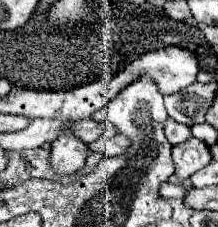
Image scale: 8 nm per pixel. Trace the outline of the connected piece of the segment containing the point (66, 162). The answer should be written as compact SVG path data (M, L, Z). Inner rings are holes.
M66 130L66 132L62 132L62 136L58 136L52 142L50 164L60 174L72 174L84 166L88 152L90 152L88 144L78 140L74 136L74 132Z

